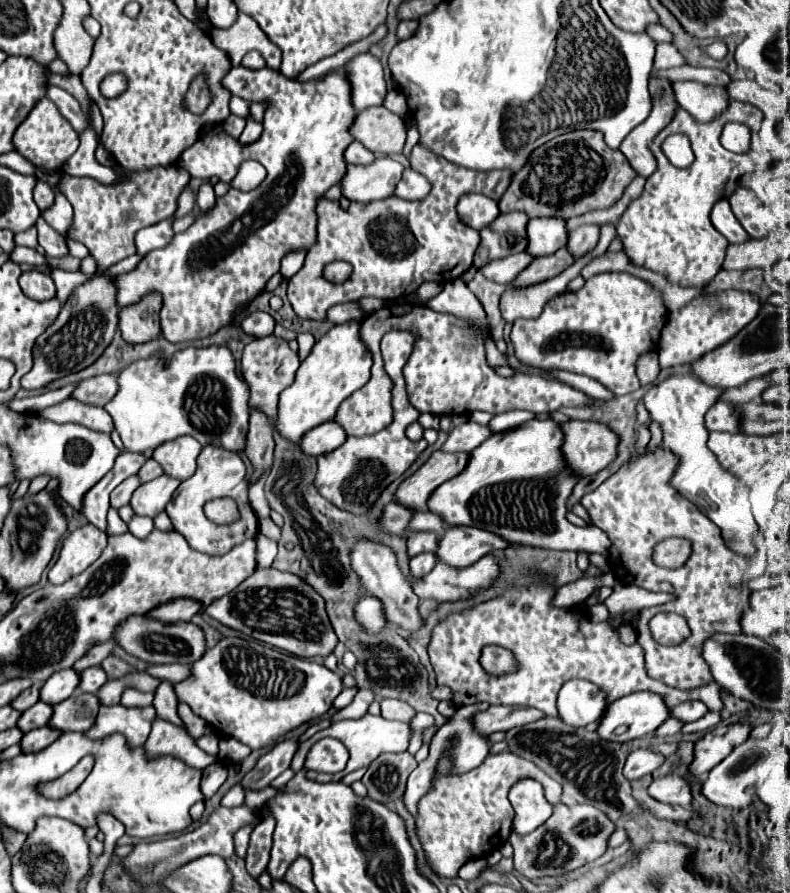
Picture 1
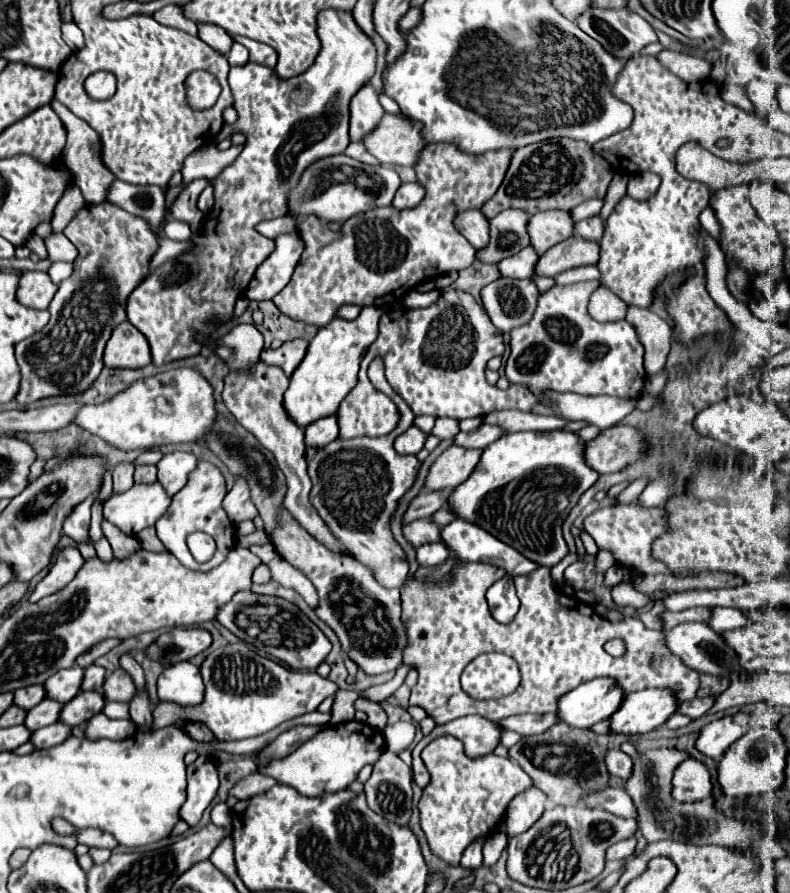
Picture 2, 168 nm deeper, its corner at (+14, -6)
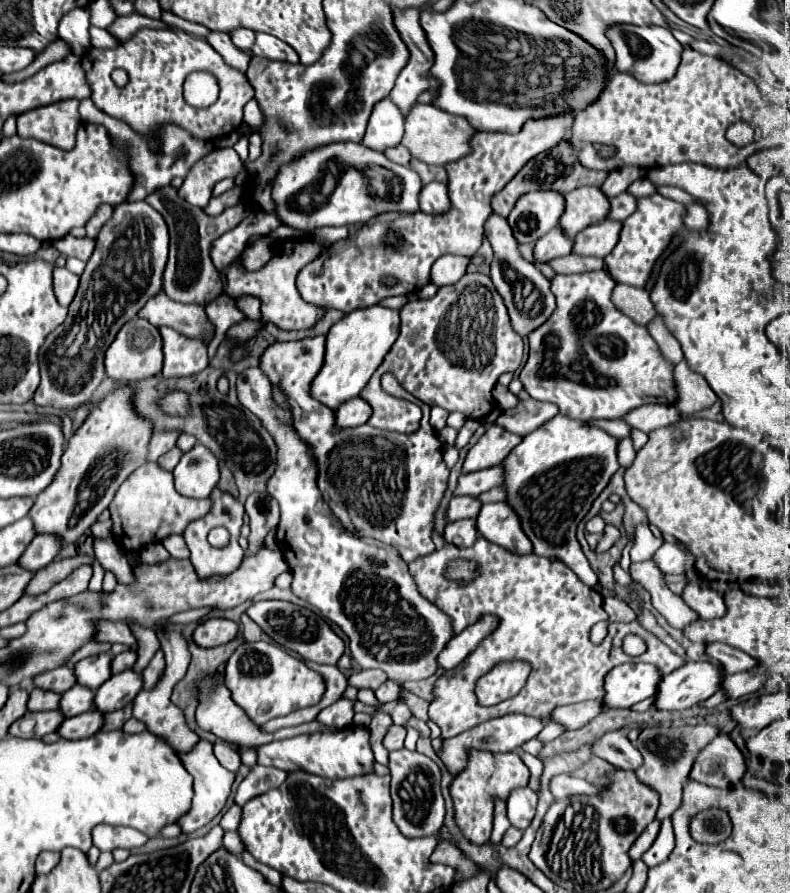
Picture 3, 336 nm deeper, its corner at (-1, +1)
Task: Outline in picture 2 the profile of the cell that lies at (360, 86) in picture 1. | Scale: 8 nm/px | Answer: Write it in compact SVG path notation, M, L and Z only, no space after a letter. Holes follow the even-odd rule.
M365 85L351 101L351 141L363 141L381 121L385 109L381 107L377 93L371 85Z

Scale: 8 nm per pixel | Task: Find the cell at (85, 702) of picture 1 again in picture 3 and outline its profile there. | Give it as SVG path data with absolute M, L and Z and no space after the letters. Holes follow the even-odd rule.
M124 670L112 678L108 678L94 694L94 708L102 714L124 708L132 698L142 690L142 676Z

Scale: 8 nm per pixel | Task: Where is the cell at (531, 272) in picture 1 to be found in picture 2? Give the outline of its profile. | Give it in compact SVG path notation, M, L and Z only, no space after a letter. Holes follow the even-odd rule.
M569 237L555 247L551 247L547 253L541 255L537 261L537 275L555 277L557 273L563 273L573 267L581 265L595 265L599 261L599 243L587 241L581 237Z

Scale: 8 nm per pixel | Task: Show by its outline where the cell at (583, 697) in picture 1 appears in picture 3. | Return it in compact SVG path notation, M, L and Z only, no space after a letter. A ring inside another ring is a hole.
M622 664L604 678L604 708L630 708L656 694L660 672L652 664Z

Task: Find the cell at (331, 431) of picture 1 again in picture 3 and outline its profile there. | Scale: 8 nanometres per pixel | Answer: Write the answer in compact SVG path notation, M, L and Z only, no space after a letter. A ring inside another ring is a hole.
M352 398L352 402L344 402L336 410L336 426L338 428L356 428L362 426L370 418L370 406L362 398Z

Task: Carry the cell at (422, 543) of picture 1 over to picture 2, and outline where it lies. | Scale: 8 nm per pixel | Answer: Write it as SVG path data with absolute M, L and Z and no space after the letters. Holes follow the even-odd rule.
M429 517L429 519L417 519L405 525L405 537L415 545L425 545L425 543L435 543L441 539L441 527Z

